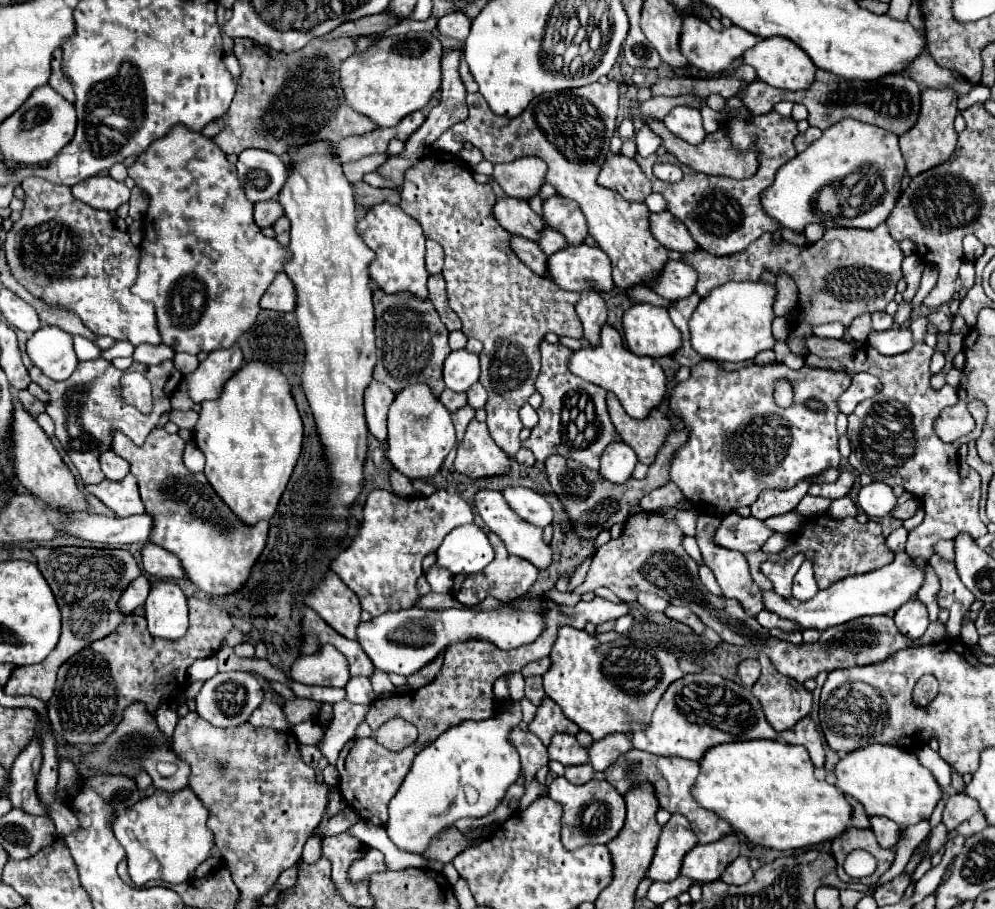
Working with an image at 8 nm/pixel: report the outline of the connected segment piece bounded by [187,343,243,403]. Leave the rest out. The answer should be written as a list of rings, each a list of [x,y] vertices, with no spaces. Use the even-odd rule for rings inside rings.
[[[239,343],[229,349],[217,349],[207,355],[199,367],[187,375],[189,395],[195,403],[219,397],[219,391],[227,377],[231,377],[243,365],[243,351]]]

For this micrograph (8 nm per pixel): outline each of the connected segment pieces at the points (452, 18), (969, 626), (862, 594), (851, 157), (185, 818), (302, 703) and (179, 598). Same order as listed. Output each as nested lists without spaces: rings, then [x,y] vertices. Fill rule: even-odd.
[[[451,13],[447,17],[441,17],[437,23],[437,29],[441,35],[461,39],[461,41],[467,39],[469,27],[471,27],[471,21],[467,21],[467,17],[463,13]]]
[[[974,621],[964,622],[961,629],[961,641],[968,646],[972,646],[978,643],[979,634],[975,628]]]
[[[899,553],[895,555],[893,563],[875,569],[867,575],[851,575],[845,579],[839,579],[837,583],[833,583],[829,589],[819,591],[813,599],[809,601],[797,601],[797,599],[785,599],[779,597],[773,589],[763,591],[763,605],[767,611],[781,615],[783,619],[789,619],[793,623],[797,623],[799,627],[807,629],[807,627],[815,627],[819,631],[863,617],[863,615],[881,615],[881,613],[891,613],[897,611],[907,599],[915,597],[919,587],[923,585],[925,573],[923,569],[913,561],[911,555],[907,553]]]
[[[843,119],[835,125],[831,125],[829,129],[825,129],[823,135],[815,143],[811,143],[803,153],[795,155],[789,163],[779,167],[773,185],[761,193],[761,205],[763,205],[765,213],[769,217],[773,217],[775,221],[779,221],[779,225],[783,229],[791,229],[795,233],[801,233],[805,229],[805,225],[809,225],[809,223],[821,223],[827,229],[831,229],[831,227],[875,229],[891,213],[895,199],[899,197],[899,191],[901,191],[903,173],[905,173],[905,159],[903,159],[903,153],[899,149],[895,133],[885,131],[881,127],[875,127],[875,125],[869,125],[869,123],[855,121],[855,119]],[[853,173],[859,173],[861,179],[857,185],[849,187],[849,197],[851,195],[863,195],[863,203],[855,209],[847,203],[849,197],[845,195],[845,191],[837,193],[837,189],[843,189],[841,187],[843,181]]]
[[[189,789],[175,793],[155,791],[119,815],[113,823],[113,833],[127,851],[129,875],[137,887],[147,881],[183,883],[189,881],[197,867],[211,855],[213,833],[207,829],[209,809]]]
[[[293,697],[293,699],[289,699],[289,701],[283,703],[283,711],[287,713],[289,723],[291,723],[291,727],[293,727],[293,725],[297,725],[297,723],[301,723],[301,721],[309,721],[309,719],[317,717],[319,711],[321,711],[321,705],[323,705],[323,703],[313,701],[313,699]]]
[[[155,583],[145,601],[149,633],[161,639],[181,639],[187,633],[187,597],[175,583]]]

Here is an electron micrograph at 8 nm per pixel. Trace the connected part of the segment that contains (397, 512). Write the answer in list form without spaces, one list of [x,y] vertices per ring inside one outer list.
[[[373,489],[363,505],[363,521],[357,535],[351,545],[331,561],[331,569],[359,597],[363,611],[371,613],[371,617],[409,609],[419,599],[415,583],[423,575],[423,559],[441,545],[451,529],[465,523],[473,523],[471,505],[445,489],[429,497],[417,495],[409,499],[385,489]]]

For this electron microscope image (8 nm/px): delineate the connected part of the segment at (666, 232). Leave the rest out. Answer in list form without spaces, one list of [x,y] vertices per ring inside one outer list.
[[[669,211],[651,213],[649,225],[651,225],[651,233],[663,247],[679,253],[697,249],[697,243],[691,239],[687,227],[679,219],[675,219]]]

